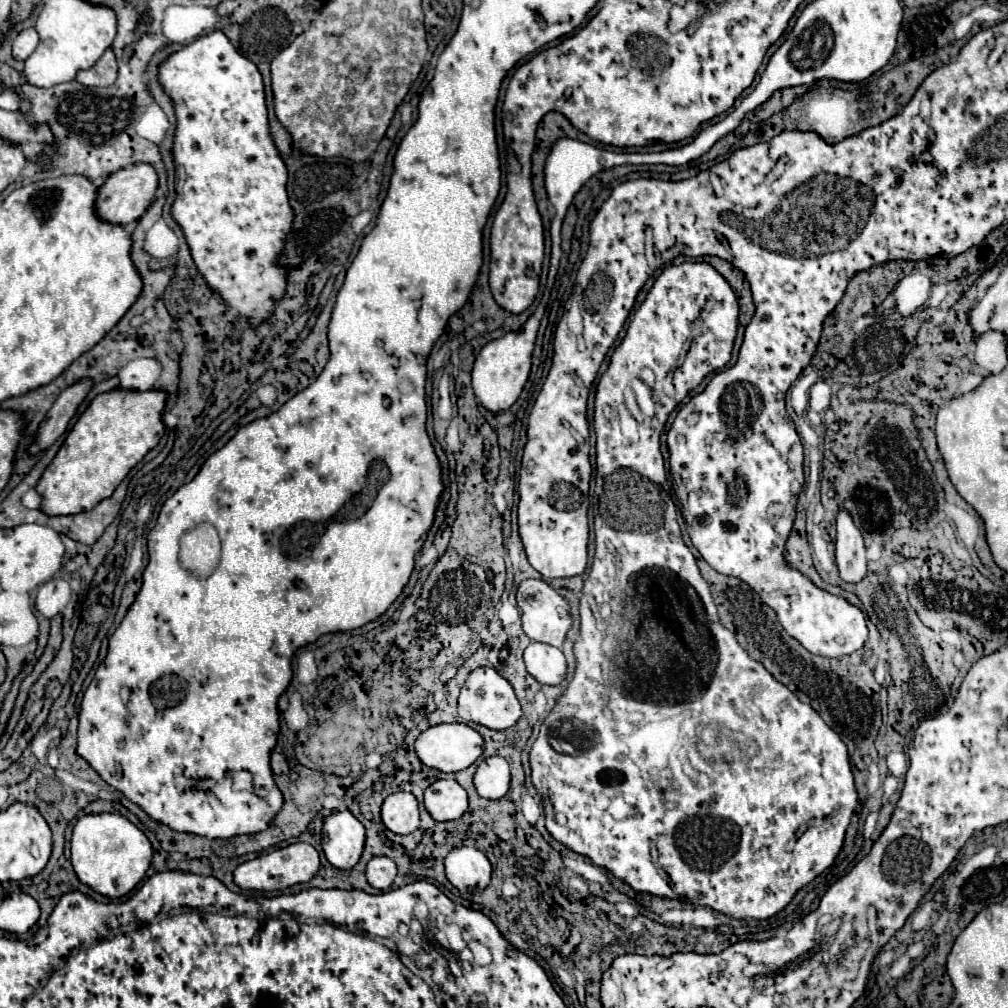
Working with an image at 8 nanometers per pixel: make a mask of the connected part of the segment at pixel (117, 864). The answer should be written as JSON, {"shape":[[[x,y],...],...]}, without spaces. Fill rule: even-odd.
{"shape":[[[120,814],[82,816],[72,832],[72,866],[82,884],[106,898],[126,896],[146,874],[152,860],[152,844],[130,820]]]}

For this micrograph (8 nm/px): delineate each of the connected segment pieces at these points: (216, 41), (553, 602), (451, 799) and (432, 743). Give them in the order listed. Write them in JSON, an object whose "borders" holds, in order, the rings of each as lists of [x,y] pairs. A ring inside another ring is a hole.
{"borders":[[[[214,30],[206,36],[200,36],[198,40],[194,40],[192,44],[184,46],[182,50],[174,52],[168,60],[164,60],[164,64],[160,66],[160,84],[164,86],[164,90],[170,94],[170,98],[174,100],[174,108],[176,108],[176,140],[172,146],[174,152],[174,162],[176,162],[176,200],[172,206],[172,216],[174,220],[180,224],[186,242],[190,246],[190,254],[194,258],[194,264],[198,268],[198,272],[206,278],[208,286],[216,292],[222,294],[224,302],[228,302],[232,308],[238,310],[238,314],[252,326],[252,328],[260,328],[262,324],[266,324],[272,316],[274,316],[274,308],[276,304],[286,296],[286,286],[288,286],[288,268],[280,266],[280,256],[284,254],[284,240],[292,230],[292,222],[294,222],[294,210],[288,204],[288,194],[286,194],[286,180],[288,180],[288,170],[284,160],[280,160],[280,152],[276,148],[276,144],[272,142],[270,136],[270,124],[268,124],[268,108],[266,108],[266,96],[264,96],[264,82],[262,82],[262,74],[258,70],[258,66],[244,58],[234,46],[232,42],[226,38],[224,32]]],[[[524,580],[518,586],[516,600],[522,610],[522,628],[526,636],[534,642],[544,642],[544,644],[560,648],[568,630],[572,628],[570,604],[556,590],[552,590],[544,580]]],[[[436,780],[424,790],[424,806],[438,822],[458,820],[468,810],[468,796],[456,780]]],[[[468,724],[430,726],[416,740],[420,762],[442,772],[466,770],[482,756],[482,752],[484,740]]]]}

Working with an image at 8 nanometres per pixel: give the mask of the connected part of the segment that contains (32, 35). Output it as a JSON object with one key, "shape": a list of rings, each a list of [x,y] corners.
{"shape":[[[24,28],[12,42],[12,56],[16,60],[26,60],[38,46],[38,32],[34,28]]]}

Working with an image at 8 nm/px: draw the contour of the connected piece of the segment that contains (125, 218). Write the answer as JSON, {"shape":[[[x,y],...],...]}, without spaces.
{"shape":[[[136,164],[136,166],[128,166],[124,170],[118,170],[118,172],[110,174],[108,180],[98,190],[98,198],[96,198],[98,216],[108,222],[126,226],[130,222],[138,220],[148,210],[148,206],[152,204],[152,200],[156,196],[156,188],[158,188],[158,174],[152,164]]]}

